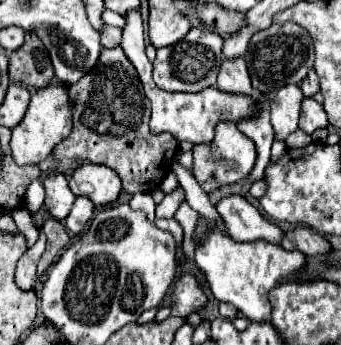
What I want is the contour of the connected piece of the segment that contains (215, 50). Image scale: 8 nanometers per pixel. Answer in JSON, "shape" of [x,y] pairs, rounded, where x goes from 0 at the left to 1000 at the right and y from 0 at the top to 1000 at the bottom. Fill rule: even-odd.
{"shape":[[[557,81],[557,93],[516,128],[469,139],[452,174],[452,238],[487,267],[587,267],[633,249],[633,220],[651,174],[651,110],[598,81]]]}

